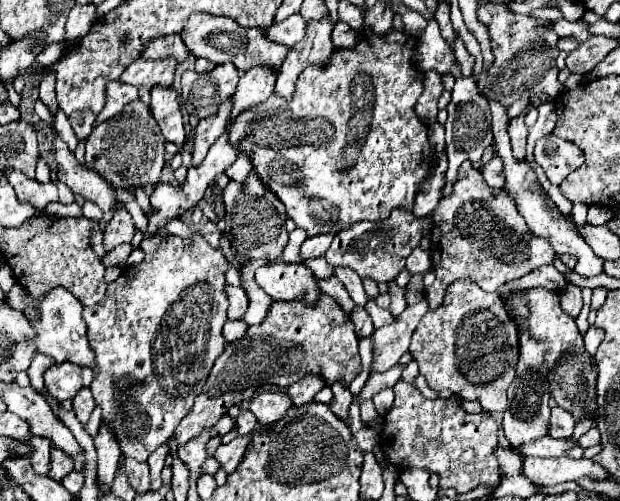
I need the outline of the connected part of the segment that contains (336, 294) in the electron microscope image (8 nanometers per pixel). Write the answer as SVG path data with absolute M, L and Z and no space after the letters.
M330 278L330 280L318 280L320 288L324 294L330 294L332 300L336 300L336 304L340 304L340 308L346 308L346 312L352 312L356 308L356 304L350 300L346 288L342 286L342 282L338 278Z

